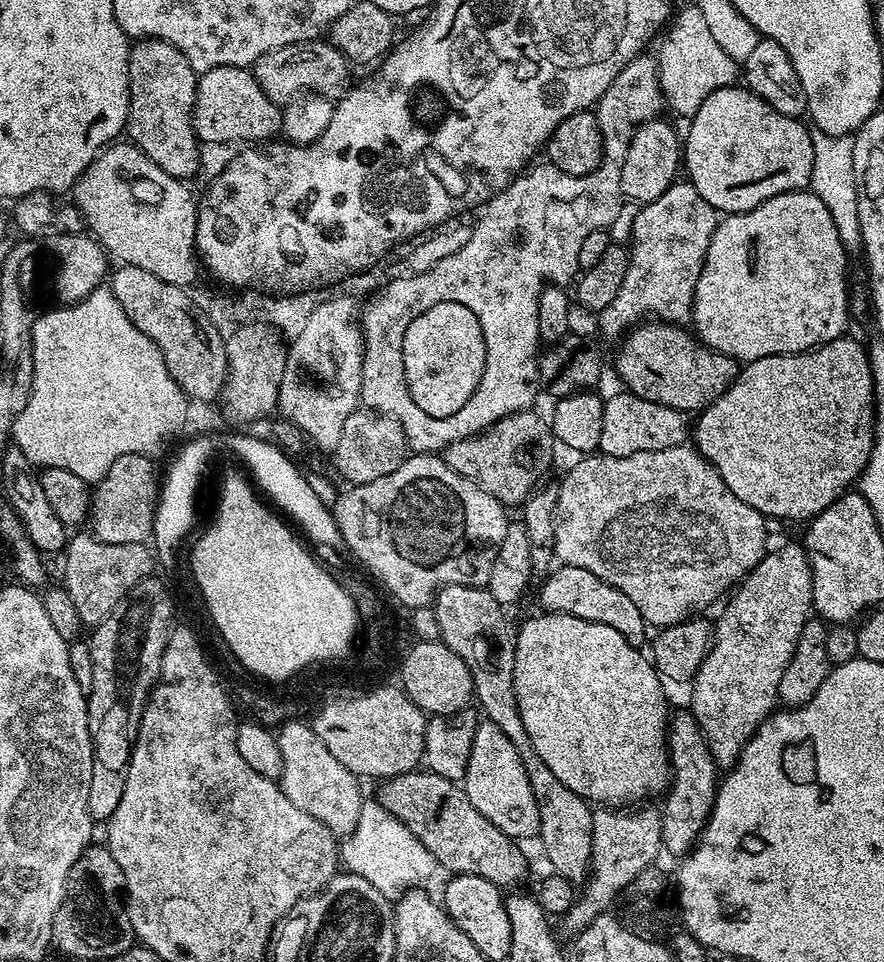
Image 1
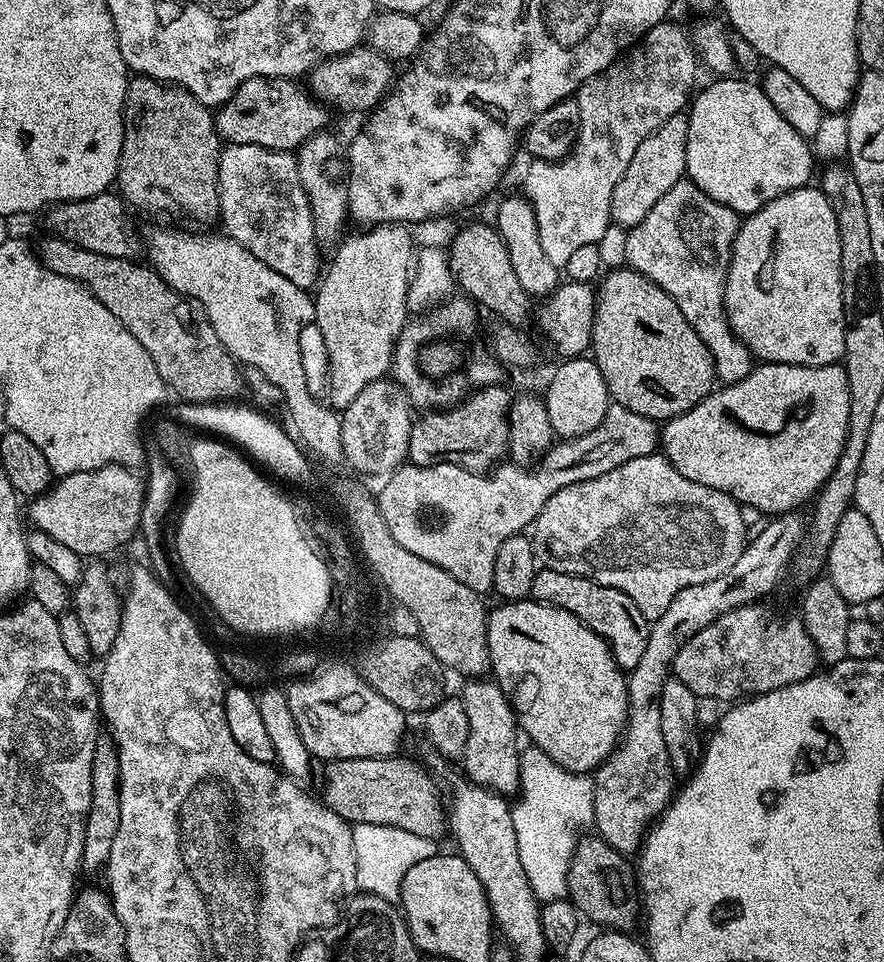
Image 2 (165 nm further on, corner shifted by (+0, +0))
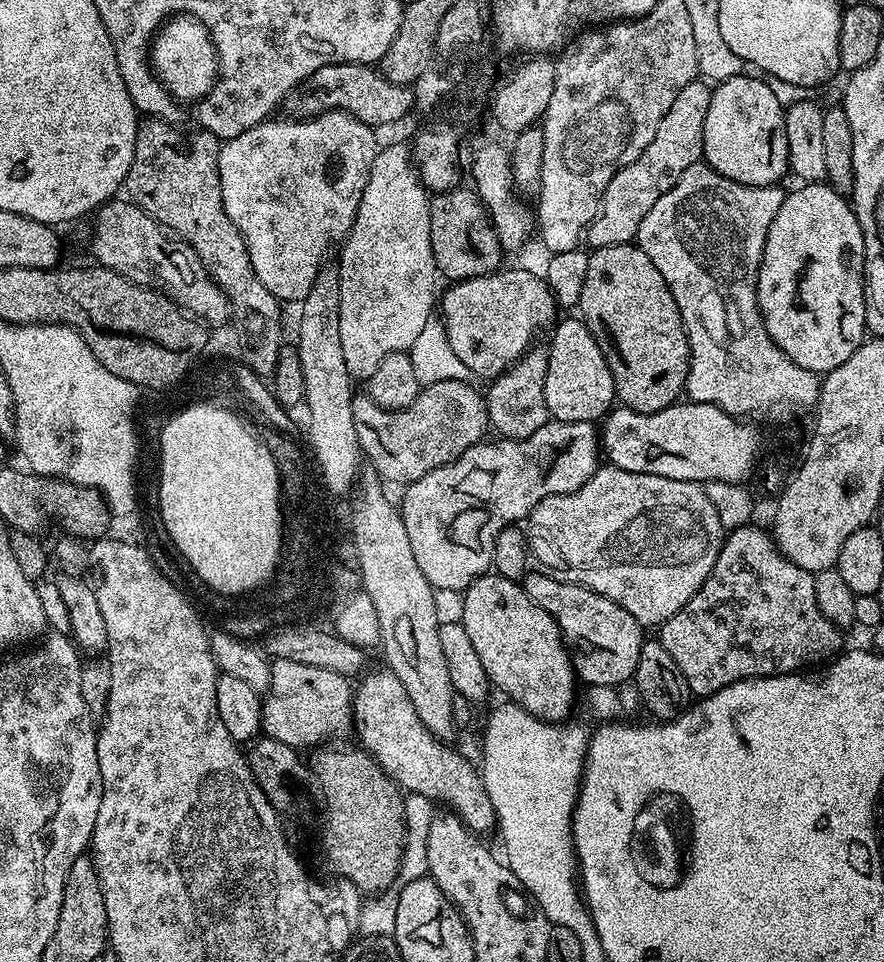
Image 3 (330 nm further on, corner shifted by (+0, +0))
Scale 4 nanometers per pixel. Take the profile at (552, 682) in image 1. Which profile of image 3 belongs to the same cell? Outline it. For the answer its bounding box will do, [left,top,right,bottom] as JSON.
[462,574,578,722]

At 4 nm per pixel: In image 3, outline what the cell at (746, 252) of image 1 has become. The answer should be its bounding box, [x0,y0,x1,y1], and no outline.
[756,182,866,374]

